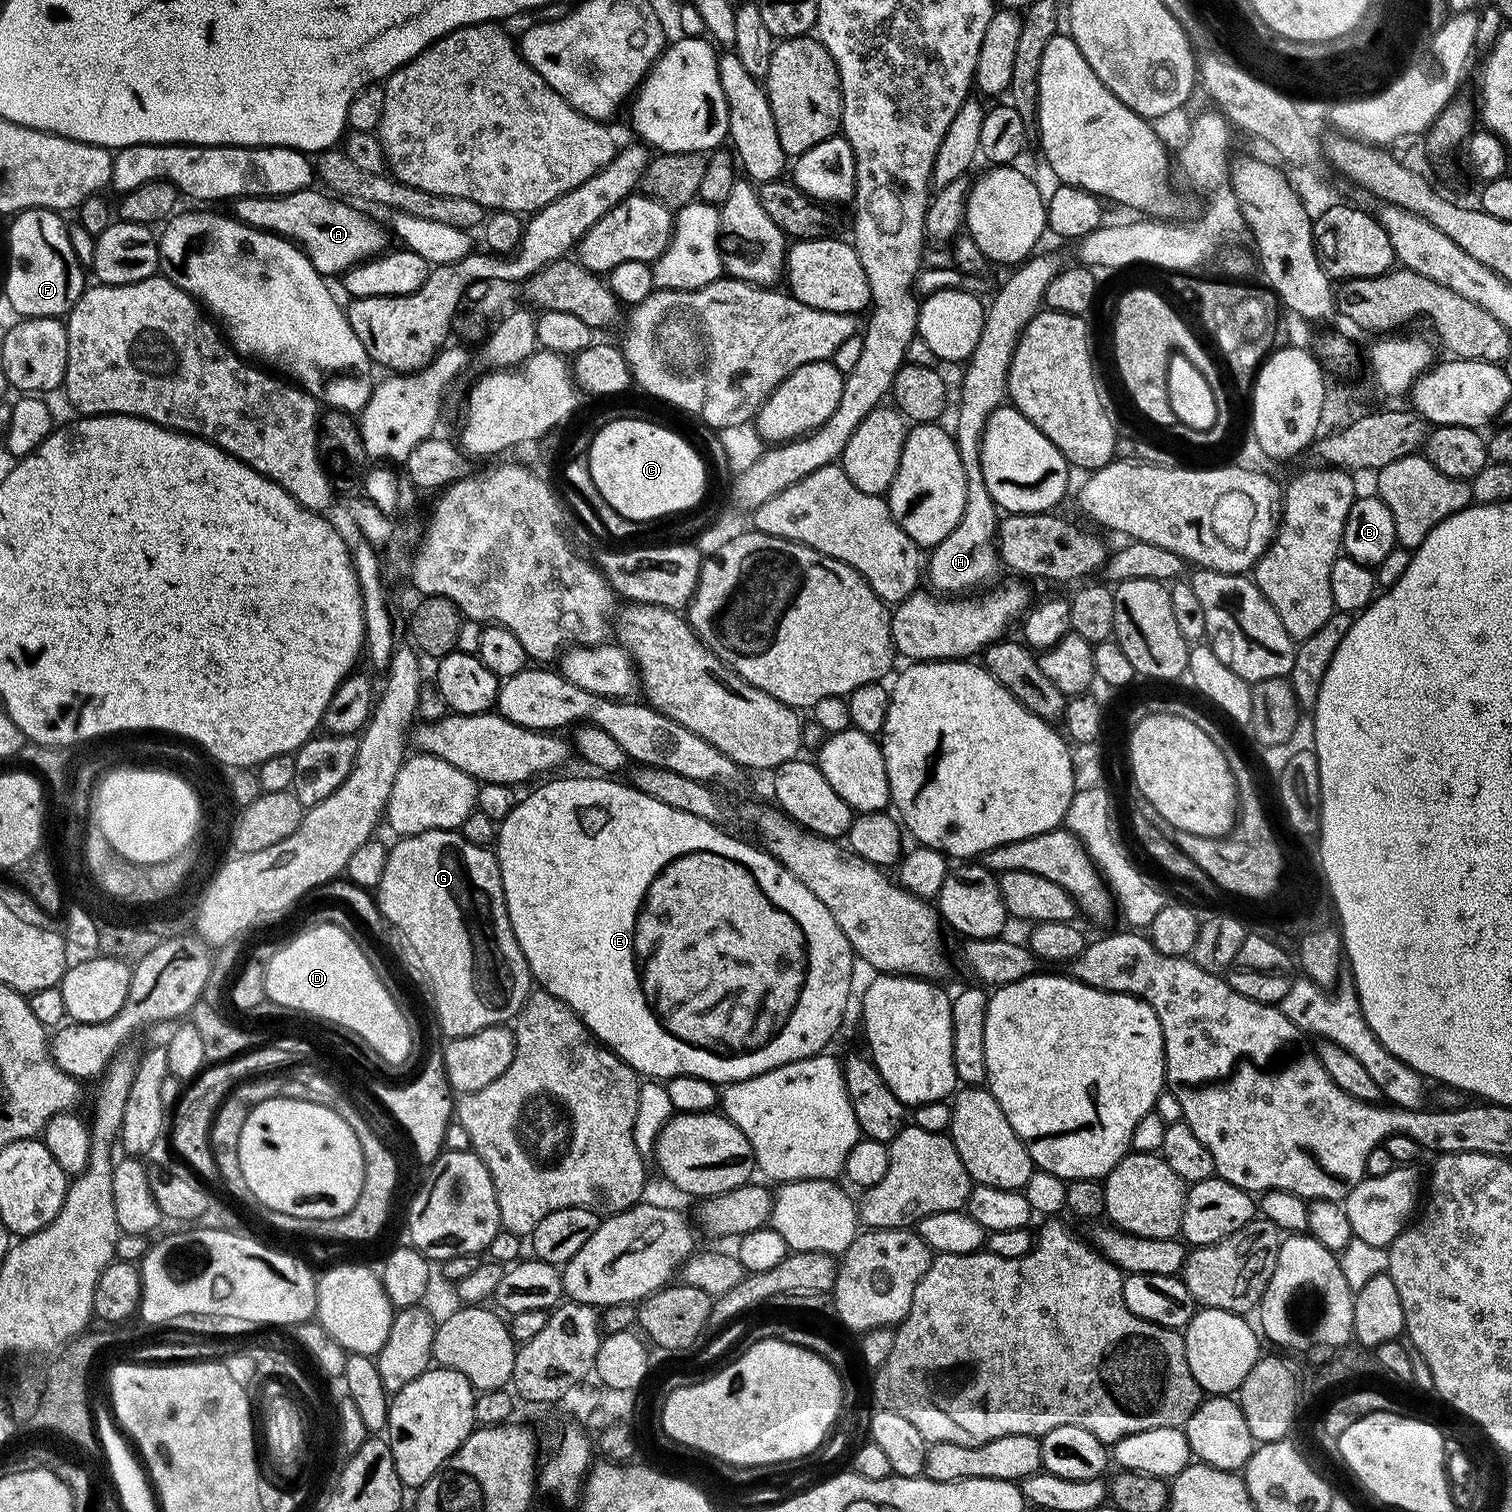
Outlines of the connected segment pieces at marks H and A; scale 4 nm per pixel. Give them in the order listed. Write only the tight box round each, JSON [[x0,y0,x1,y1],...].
[[926,252,1062,598],[230,186,390,278]]

